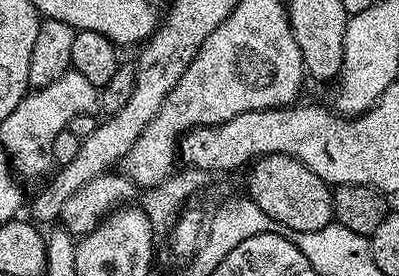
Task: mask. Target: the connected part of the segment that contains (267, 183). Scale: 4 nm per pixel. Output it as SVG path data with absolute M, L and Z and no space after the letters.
M263 154L247 167L247 197L288 232L318 232L333 225L332 190L306 164L285 154Z

